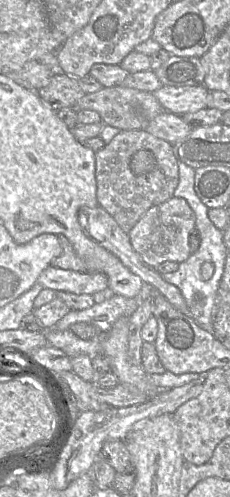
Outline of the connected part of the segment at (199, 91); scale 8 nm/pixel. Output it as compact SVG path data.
M204 84L182 87L163 86L153 94L165 112L182 116L207 108L209 90Z

